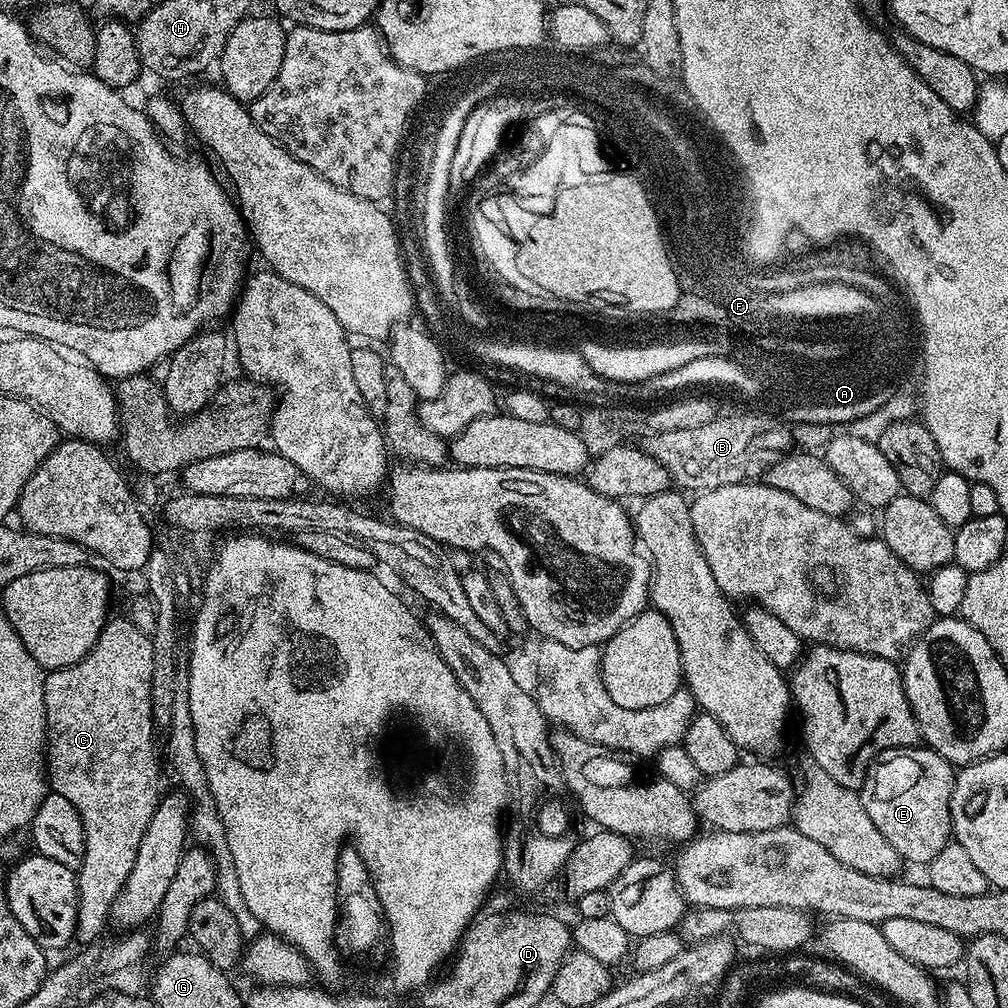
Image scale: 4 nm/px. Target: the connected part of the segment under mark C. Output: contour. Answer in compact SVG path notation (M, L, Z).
M116 618L109 619L108 623L104 626L104 633L98 638L98 642L92 647L86 654L86 658L82 658L74 666L66 666L65 668L51 669L44 677L44 705L46 706L46 722L48 723L48 738L46 741L46 779L50 785L51 791L62 794L62 798L66 798L70 801L70 806L74 806L74 810L78 810L78 818L82 818L82 826L84 827L84 841L86 842L86 850L84 851L84 857L80 863L80 867L76 872L76 889L80 891L80 897L78 898L78 914L76 915L76 935L77 941L81 940L82 943L88 944L91 940L99 938L103 932L104 927L110 924L110 917L112 915L112 907L114 906L114 898L118 898L118 890L122 890L122 886L126 882L126 878L130 878L130 870L134 870L134 858L138 858L138 846L142 846L142 834L146 834L146 826L150 826L150 818L154 818L154 810L160 804L160 798L162 795L162 789L160 789L160 764L162 768L162 760L156 757L156 735L158 735L158 729L155 722L152 720L152 679L154 678L154 650L152 649L151 635L144 633L134 624L129 618L123 618L123 620L116 620Z

